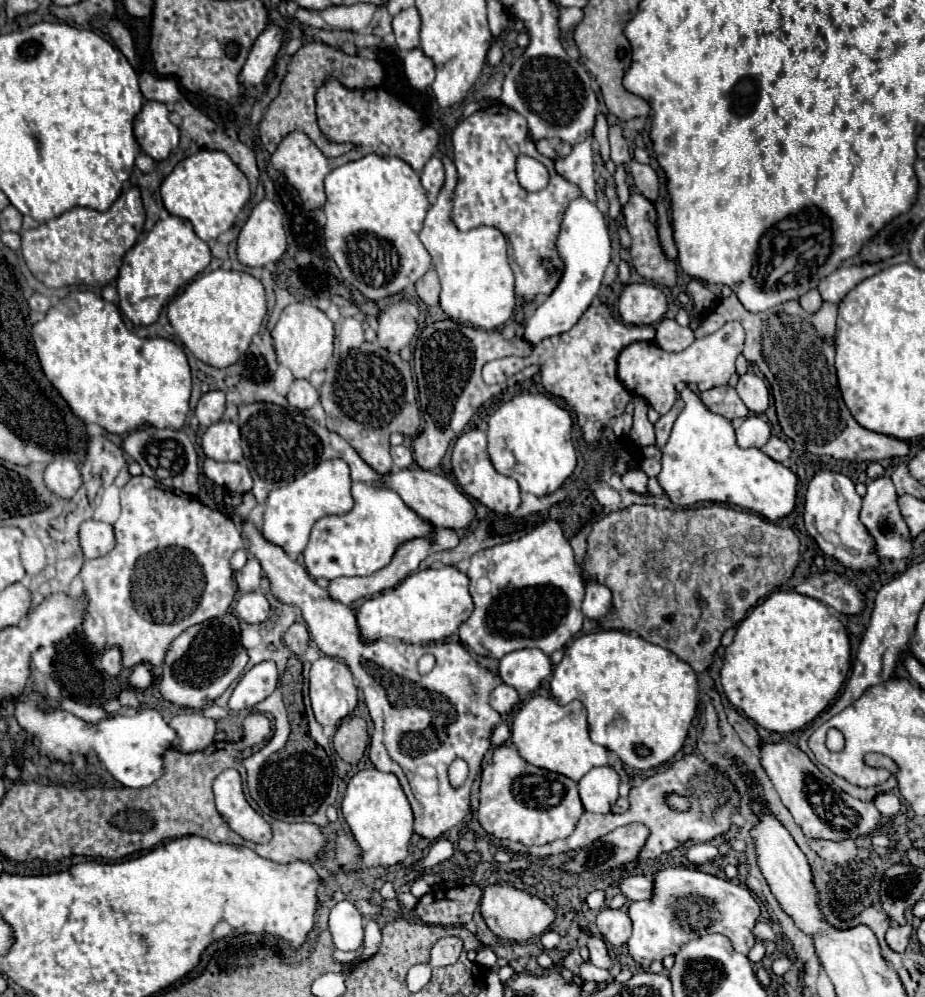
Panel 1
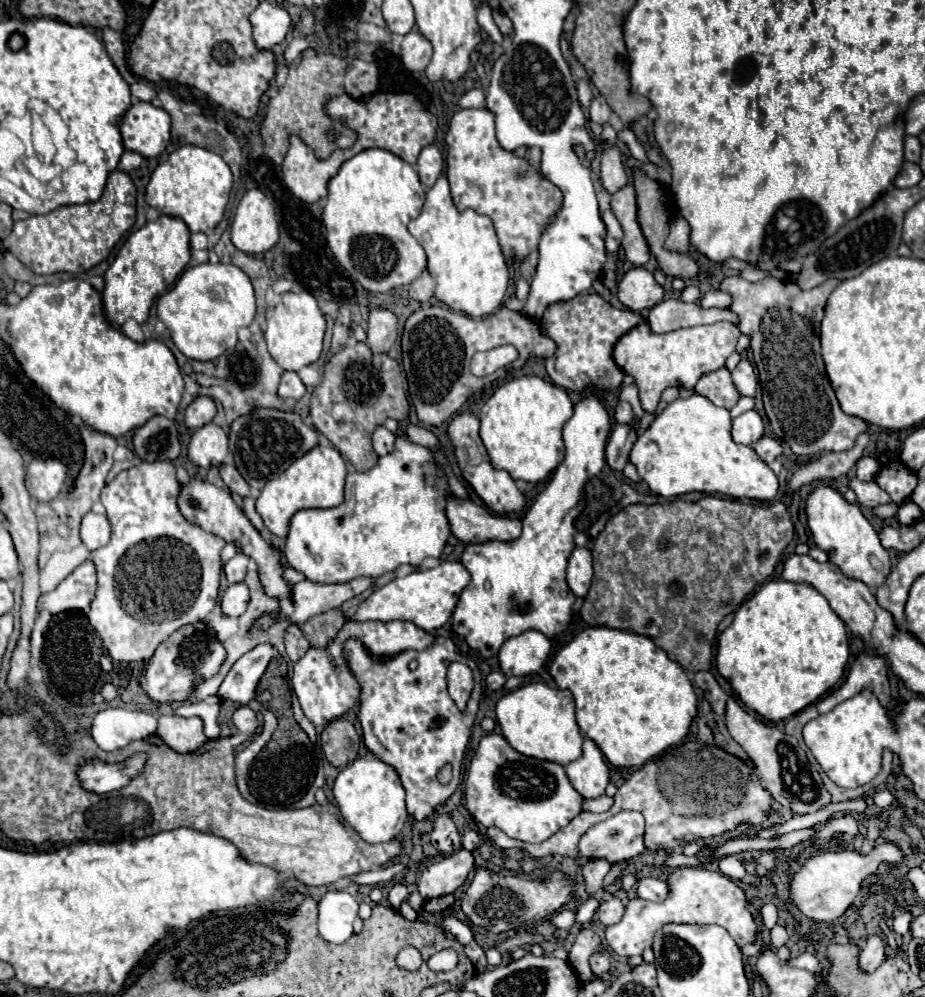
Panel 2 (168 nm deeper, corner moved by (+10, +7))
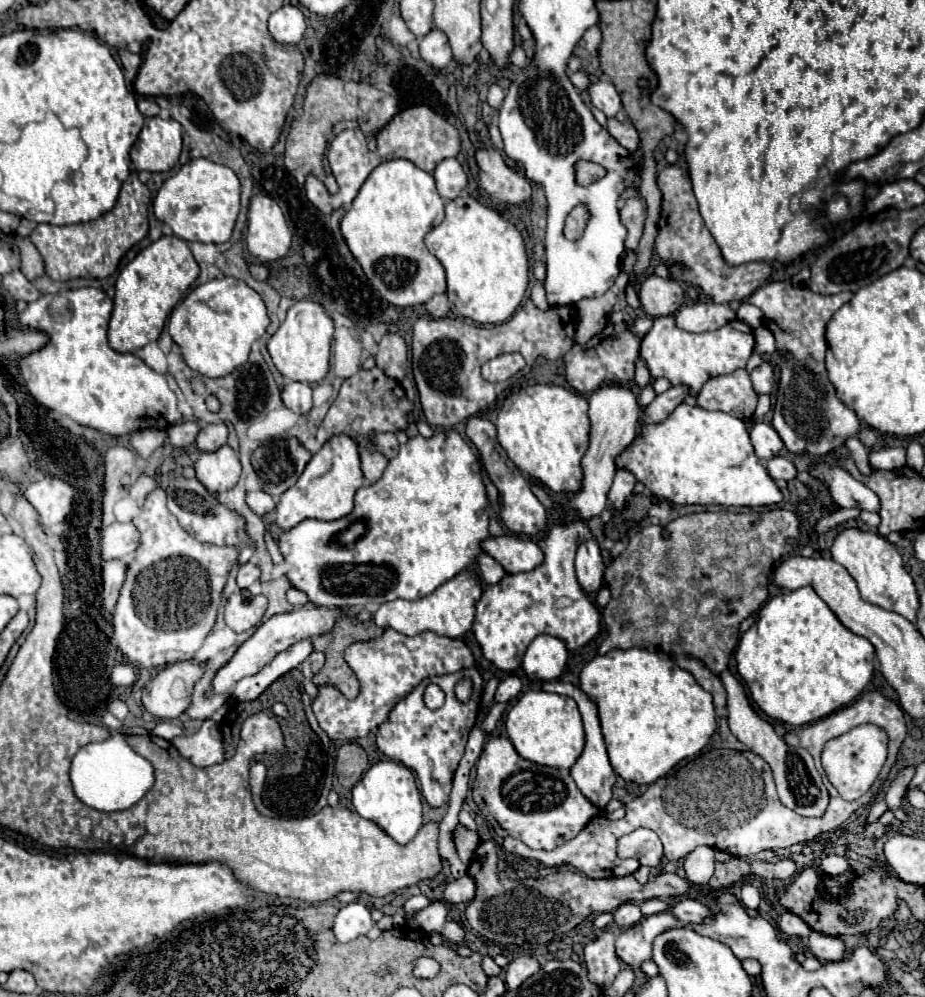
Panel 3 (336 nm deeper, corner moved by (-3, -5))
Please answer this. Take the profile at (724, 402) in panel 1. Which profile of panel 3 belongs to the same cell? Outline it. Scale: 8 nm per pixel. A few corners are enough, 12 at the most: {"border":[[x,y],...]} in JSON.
{"border":[[745,369],[711,377],[697,405],[749,421],[757,393]]}

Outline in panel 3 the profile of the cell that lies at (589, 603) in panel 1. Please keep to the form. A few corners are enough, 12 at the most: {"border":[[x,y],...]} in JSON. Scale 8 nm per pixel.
{"border":[[595,539],[581,541],[575,571],[581,587],[603,585],[603,561]]}

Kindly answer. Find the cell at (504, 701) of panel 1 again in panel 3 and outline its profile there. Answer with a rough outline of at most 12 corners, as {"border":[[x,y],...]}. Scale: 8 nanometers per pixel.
{"border":[[509,675],[499,683],[493,703],[509,703],[521,693],[517,675]]}

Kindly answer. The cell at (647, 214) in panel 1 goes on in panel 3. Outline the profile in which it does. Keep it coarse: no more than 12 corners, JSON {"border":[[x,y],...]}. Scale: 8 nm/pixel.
{"border":[[627,199],[621,223],[627,227],[625,247],[635,249],[645,223],[641,199]]}

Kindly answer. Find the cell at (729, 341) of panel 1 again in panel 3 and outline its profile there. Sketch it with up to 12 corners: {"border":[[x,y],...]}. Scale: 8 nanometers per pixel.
{"border":[[655,317],[641,341],[651,377],[689,385],[747,365],[753,329],[691,333]]}

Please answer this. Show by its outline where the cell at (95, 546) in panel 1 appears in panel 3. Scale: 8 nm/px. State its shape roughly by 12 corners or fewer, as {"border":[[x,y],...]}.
{"border":[[133,523],[101,531],[101,555],[129,559],[139,547]]}

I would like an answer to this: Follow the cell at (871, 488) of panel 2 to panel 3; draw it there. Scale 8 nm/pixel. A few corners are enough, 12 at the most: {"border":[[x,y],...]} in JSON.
{"border":[[819,461],[809,473],[839,507],[877,513],[877,495],[845,469]]}

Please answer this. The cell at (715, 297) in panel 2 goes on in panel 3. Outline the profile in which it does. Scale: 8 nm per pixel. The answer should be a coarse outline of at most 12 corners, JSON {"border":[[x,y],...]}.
{"border":[[747,303],[739,305],[737,317],[757,329],[763,323],[763,311]]}

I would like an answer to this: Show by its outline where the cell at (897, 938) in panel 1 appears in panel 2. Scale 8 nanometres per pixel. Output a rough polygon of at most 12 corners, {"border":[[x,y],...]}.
{"border":[[870,935],[860,951],[860,967],[874,971],[886,959],[882,935]]}

